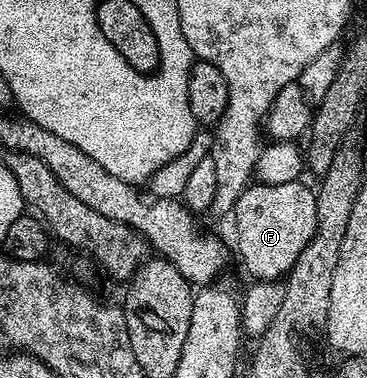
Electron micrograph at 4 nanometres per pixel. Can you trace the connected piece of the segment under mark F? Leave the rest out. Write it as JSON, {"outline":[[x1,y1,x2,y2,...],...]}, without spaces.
{"outline":[[299,179,292,182,284,182,281,185,266,185,259,182,249,183,248,189,243,192,236,200,236,206,234,209,234,217,236,216,236,248,240,251,240,260,244,263,246,271,252,275,253,281,257,280,275,280,279,281,281,278,287,277,288,271,294,266,294,262,298,262,298,254,302,254,302,250,306,250,306,246,310,242,310,238,314,238,316,233,316,194,310,187,302,184]]}

